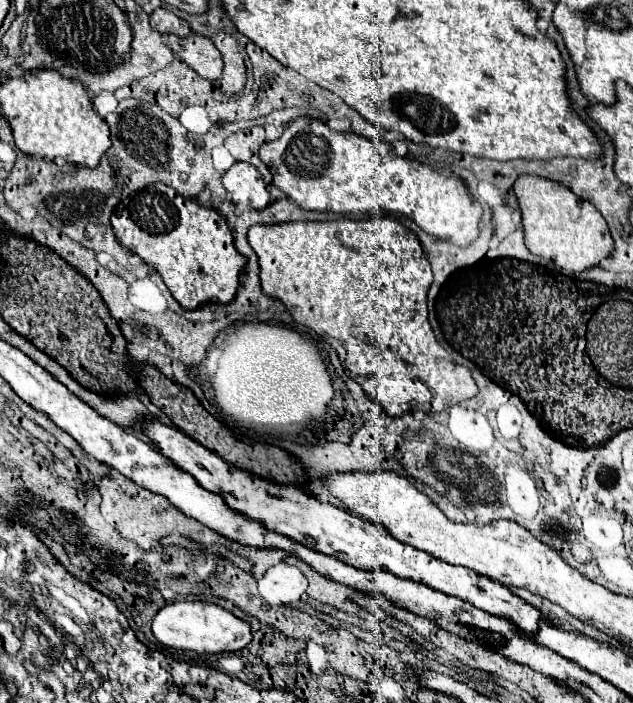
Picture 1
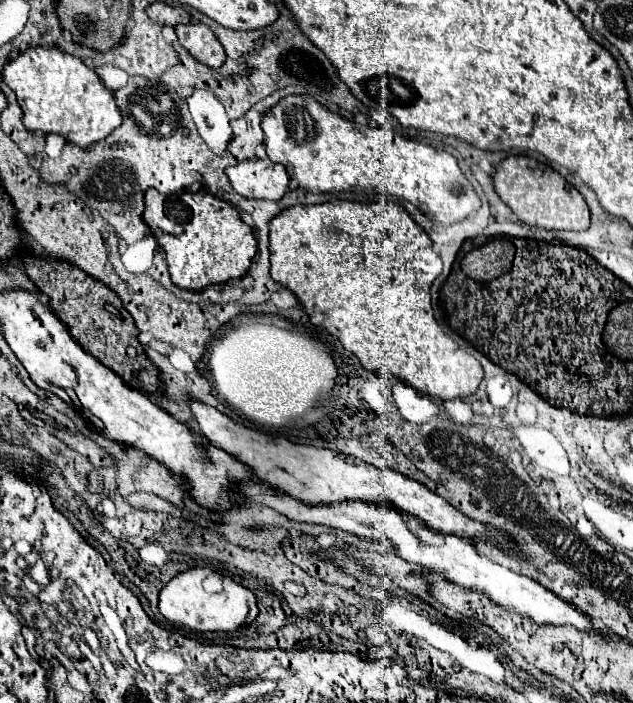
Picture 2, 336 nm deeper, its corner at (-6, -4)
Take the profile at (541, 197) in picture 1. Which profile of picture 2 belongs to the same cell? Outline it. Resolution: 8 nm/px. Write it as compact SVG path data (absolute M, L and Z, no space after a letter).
M508 156L504 158L498 166L496 172L492 176L494 180L494 190L496 194L502 198L502 202L506 202L510 206L510 210L524 222L530 226L542 226L548 230L586 230L590 226L590 210L582 198L582 194L578 194L578 190L574 186L568 186L566 180L552 170L550 166L538 166L538 160L530 158L530 156Z

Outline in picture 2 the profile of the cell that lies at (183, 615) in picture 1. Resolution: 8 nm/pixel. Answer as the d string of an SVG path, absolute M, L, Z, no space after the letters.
M188 568L160 590L160 612L166 620L200 632L234 632L258 616L256 594L210 568Z

